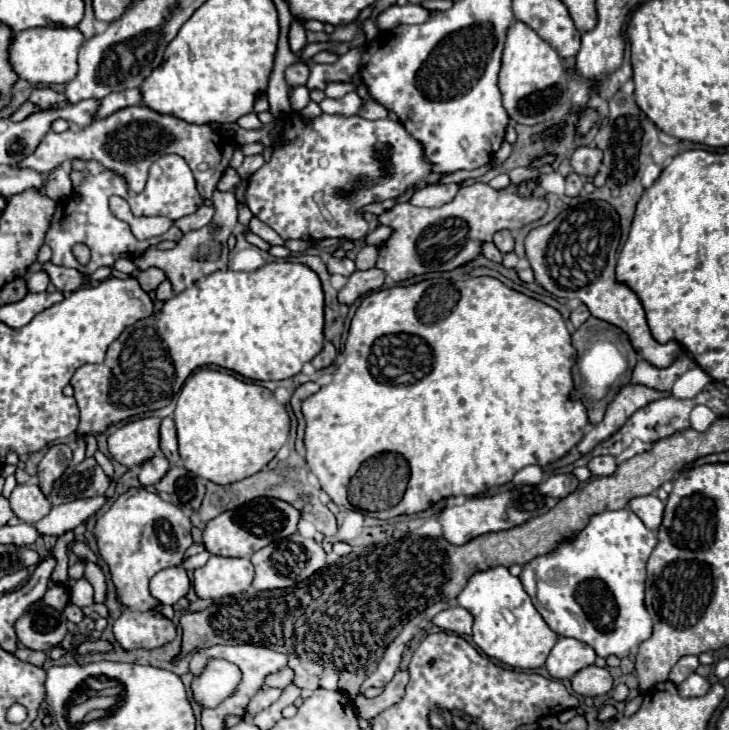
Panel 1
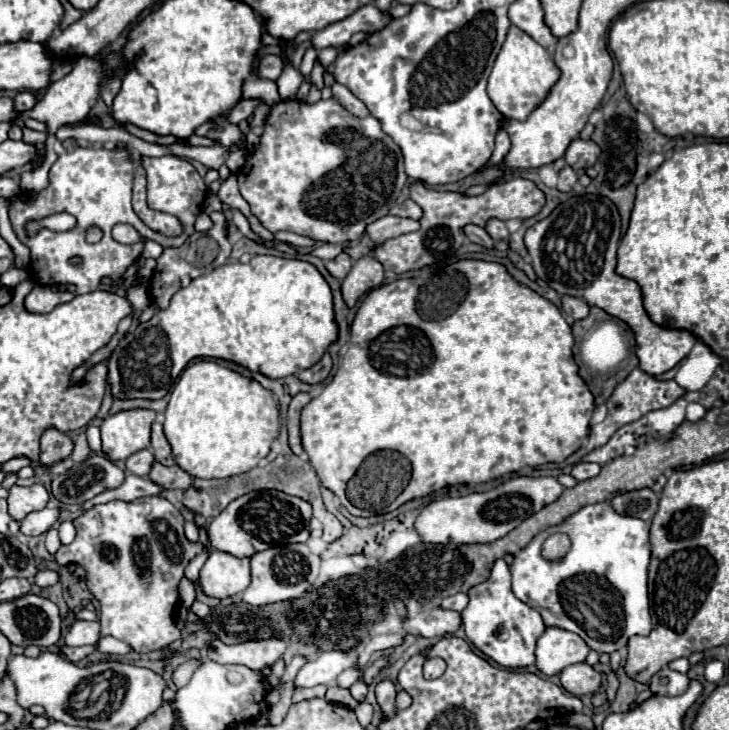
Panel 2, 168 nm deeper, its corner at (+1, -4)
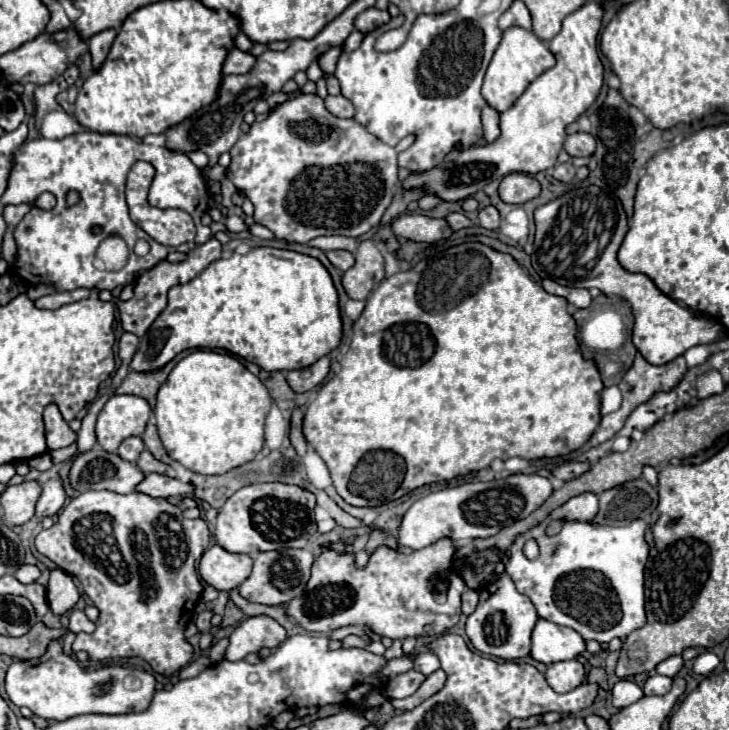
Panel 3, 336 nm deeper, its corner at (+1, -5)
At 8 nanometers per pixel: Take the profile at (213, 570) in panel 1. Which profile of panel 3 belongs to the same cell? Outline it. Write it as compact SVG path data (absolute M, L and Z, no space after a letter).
M212 545L200 559L198 573L204 583L218 591L232 591L240 587L252 571L252 559L248 555L228 553L220 545Z

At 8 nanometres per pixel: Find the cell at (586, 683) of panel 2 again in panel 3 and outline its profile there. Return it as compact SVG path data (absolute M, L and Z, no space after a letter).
M576 659L560 661L560 663L552 663L546 669L546 679L548 679L548 685L556 693L568 693L584 683L586 671L584 671L582 663Z

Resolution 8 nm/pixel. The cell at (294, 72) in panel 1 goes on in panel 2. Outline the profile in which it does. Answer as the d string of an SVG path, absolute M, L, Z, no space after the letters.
M266 54L266 56L258 58L258 64L256 64L256 74L258 74L260 78L278 80L278 76L282 74L282 60L280 60L280 56Z

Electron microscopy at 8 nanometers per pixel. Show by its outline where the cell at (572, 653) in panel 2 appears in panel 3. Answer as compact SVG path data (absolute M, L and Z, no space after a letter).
M540 619L532 631L532 659L544 665L576 659L586 651L586 641L570 627Z

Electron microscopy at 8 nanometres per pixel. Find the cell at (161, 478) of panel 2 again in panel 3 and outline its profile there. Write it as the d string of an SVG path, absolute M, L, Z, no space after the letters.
M142 451L142 455L138 457L138 463L136 463L138 467L140 467L140 471L142 473L168 473L168 465L164 465L162 461L158 461L158 459L154 459L152 455L150 455L150 451Z

